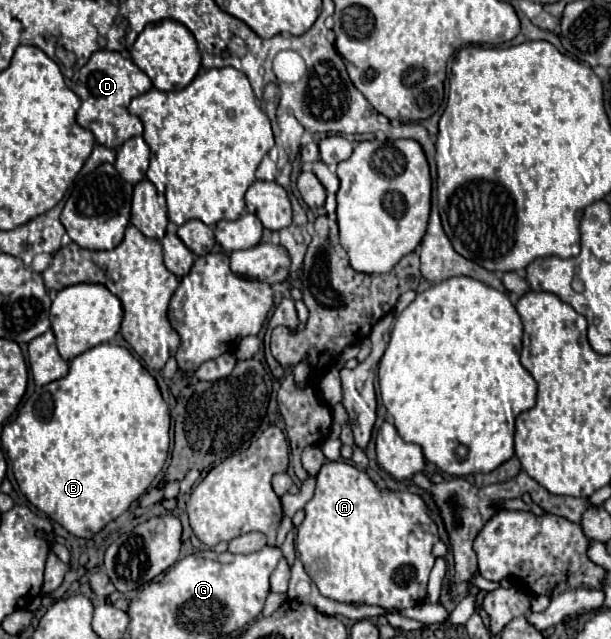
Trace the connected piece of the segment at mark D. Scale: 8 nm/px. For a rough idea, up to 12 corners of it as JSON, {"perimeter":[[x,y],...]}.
{"perimeter":[[107,49],[71,77],[77,123],[117,149],[143,133],[131,99],[153,87]]}

